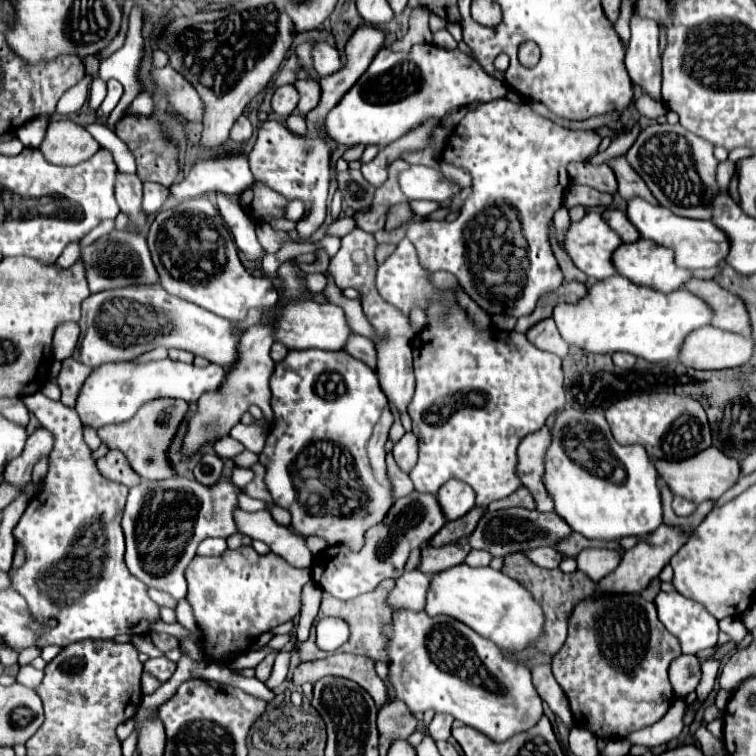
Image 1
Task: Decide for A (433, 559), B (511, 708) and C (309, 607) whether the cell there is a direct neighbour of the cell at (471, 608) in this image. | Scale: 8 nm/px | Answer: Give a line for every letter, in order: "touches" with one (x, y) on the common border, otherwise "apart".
A: touches (447, 568)
B: touches (466, 626)
C: apart

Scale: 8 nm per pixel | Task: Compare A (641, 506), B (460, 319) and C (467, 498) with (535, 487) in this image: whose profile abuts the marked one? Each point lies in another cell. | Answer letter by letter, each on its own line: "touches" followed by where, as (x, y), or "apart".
A: touches (543, 472)
B: touches (517, 454)
C: apart

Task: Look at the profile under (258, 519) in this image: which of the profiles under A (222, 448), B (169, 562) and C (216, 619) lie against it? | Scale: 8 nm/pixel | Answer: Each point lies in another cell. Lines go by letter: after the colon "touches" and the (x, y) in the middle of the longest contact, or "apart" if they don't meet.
A: apart
B: touches (234, 519)
C: touches (288, 562)

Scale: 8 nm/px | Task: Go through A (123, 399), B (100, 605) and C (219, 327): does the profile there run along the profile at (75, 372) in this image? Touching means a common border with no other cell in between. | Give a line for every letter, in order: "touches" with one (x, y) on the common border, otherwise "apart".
A: touches (80, 387)
B: touches (66, 404)
C: touches (81, 362)

